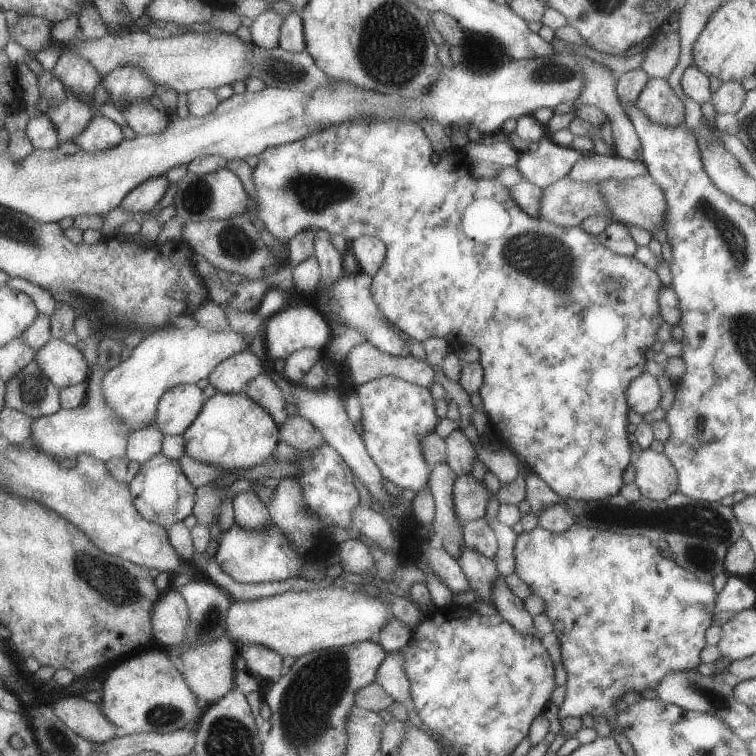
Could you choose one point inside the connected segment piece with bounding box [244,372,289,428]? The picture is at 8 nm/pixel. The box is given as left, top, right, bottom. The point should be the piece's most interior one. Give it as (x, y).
(263, 390)

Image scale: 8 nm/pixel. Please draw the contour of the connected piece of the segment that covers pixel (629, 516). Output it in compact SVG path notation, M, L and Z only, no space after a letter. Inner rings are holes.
M679 491L659 501L642 498L638 502L630 502L620 493L601 501L566 499L566 508L576 516L576 523L580 526L668 542L676 554L675 561L708 584L712 584L719 574L727 574L724 561L728 548L742 537L742 526L732 507L723 505L721 501L702 502Z

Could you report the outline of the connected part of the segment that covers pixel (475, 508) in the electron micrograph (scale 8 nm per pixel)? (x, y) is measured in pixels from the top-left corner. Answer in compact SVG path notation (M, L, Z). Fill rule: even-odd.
M472 473L459 476L454 483L453 492L454 510L460 525L468 520L484 517L491 493L483 482L472 476Z

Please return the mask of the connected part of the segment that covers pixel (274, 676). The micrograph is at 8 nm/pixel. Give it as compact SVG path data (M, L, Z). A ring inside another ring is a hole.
M250 644L250 646L242 646L238 650L248 666L248 670L254 676L268 680L268 682L278 682L278 678L282 676L282 662L284 657L262 644Z

